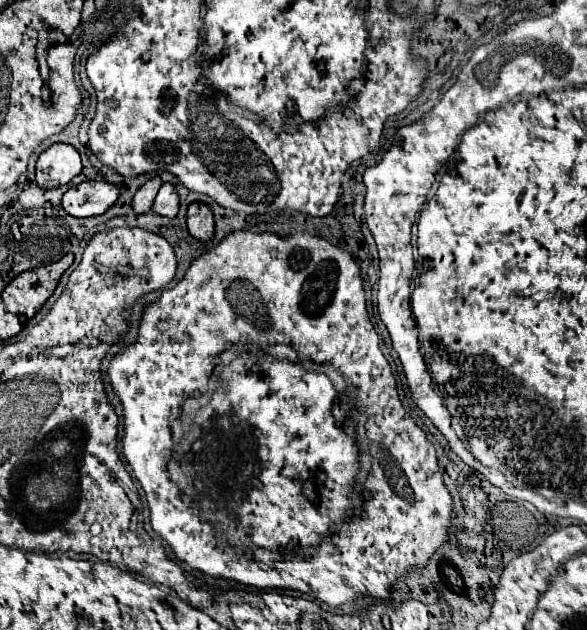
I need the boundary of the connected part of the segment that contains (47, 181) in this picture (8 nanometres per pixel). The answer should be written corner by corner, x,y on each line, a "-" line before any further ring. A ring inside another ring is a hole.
56,143
40,153
36,161
36,183
42,189
54,189
70,183
80,171
80,153
72,145

